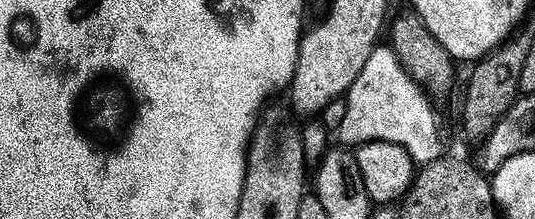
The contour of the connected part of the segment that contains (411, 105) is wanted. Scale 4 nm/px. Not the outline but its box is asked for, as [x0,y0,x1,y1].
[337,45,444,163]

